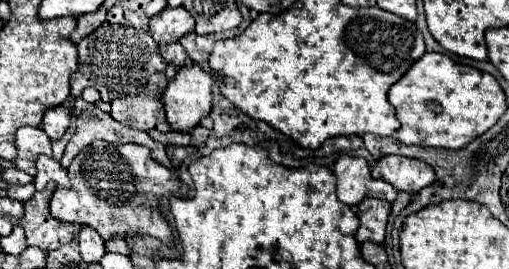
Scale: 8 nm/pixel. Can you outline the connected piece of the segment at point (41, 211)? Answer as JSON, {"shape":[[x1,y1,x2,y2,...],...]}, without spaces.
{"shape":[[48,182,42,192,34,192,34,196,24,202,24,216,20,218,28,246,38,246,46,252,56,250,74,238,74,226,58,222,58,218,52,218,48,212,48,202,54,190,56,182]]}

